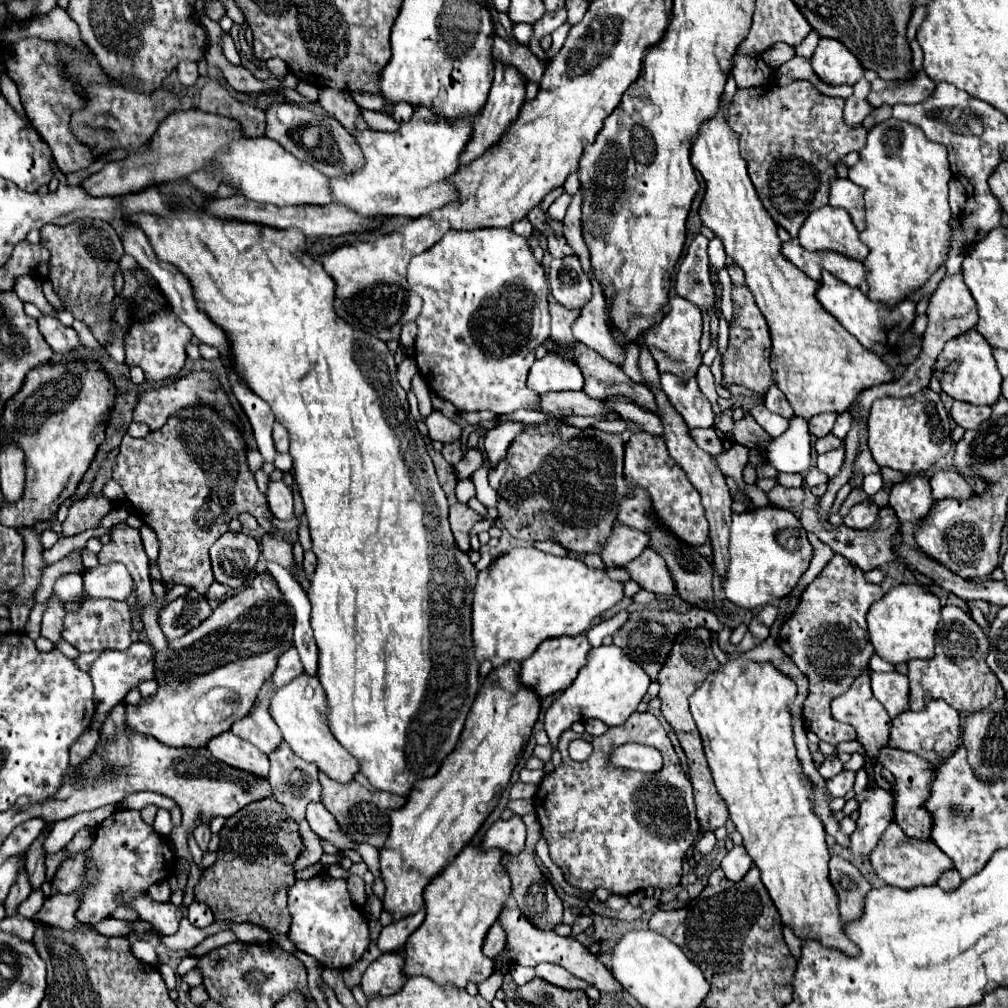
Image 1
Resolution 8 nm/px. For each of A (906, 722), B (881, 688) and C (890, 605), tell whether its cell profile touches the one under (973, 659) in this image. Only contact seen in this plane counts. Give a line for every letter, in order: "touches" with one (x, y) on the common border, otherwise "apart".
A: touches (933, 699)
B: touches (908, 690)
C: touches (934, 641)

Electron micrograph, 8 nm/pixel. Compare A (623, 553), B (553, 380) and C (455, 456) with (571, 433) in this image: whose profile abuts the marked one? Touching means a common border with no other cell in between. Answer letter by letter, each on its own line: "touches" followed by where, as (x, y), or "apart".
A: touches (608, 538)
B: apart
C: apart

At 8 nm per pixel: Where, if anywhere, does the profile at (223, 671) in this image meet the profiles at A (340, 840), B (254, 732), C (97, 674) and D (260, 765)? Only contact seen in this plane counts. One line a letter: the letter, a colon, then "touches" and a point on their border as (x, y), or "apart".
A: apart
B: touches (241, 717)
C: touches (153, 665)
D: touches (217, 735)

